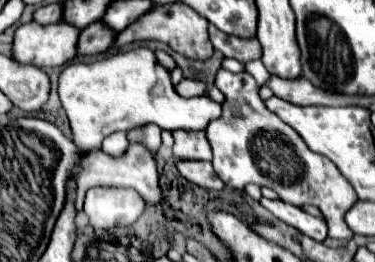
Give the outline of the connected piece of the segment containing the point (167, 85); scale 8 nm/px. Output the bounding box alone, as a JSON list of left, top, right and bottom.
[58,46,220,150]

